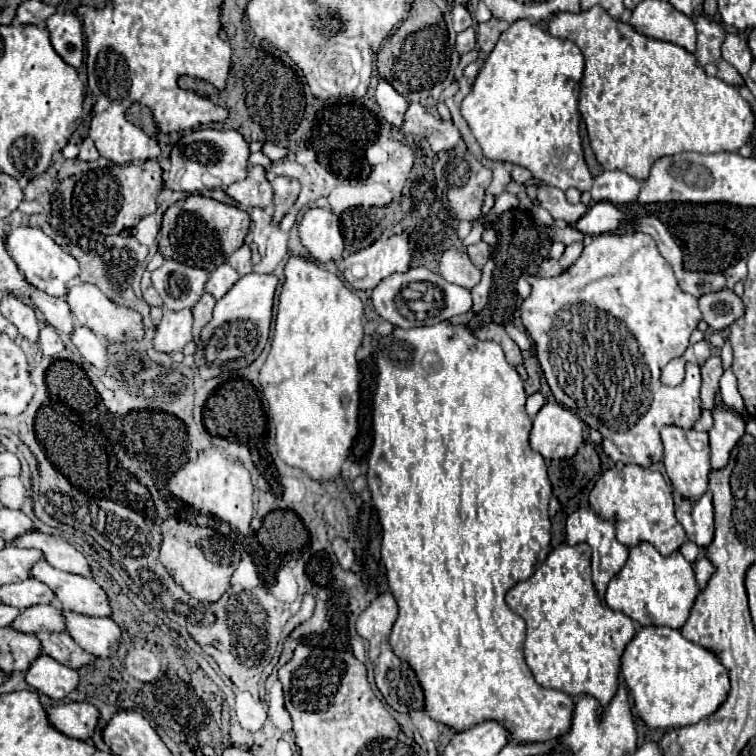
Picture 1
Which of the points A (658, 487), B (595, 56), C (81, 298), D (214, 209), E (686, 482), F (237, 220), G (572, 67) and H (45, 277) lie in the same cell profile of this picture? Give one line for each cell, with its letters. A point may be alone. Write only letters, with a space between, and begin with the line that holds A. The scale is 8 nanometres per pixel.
A
B
C
D F
E
G
H

